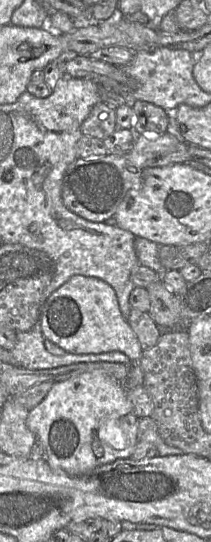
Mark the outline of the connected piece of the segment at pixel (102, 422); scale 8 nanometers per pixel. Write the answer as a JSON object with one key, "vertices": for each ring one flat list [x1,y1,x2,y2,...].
{"vertices":[[100,370,83,372,54,383,42,402,29,411,26,419,29,430,42,441,49,465,72,476,87,475,101,465,130,458,138,442,139,422,127,391,118,380]]}

